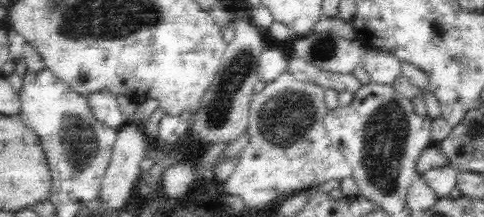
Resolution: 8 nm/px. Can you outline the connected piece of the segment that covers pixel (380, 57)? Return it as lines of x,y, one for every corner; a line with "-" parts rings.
366,48
362,62
372,83
392,85
401,75
400,61
390,52

